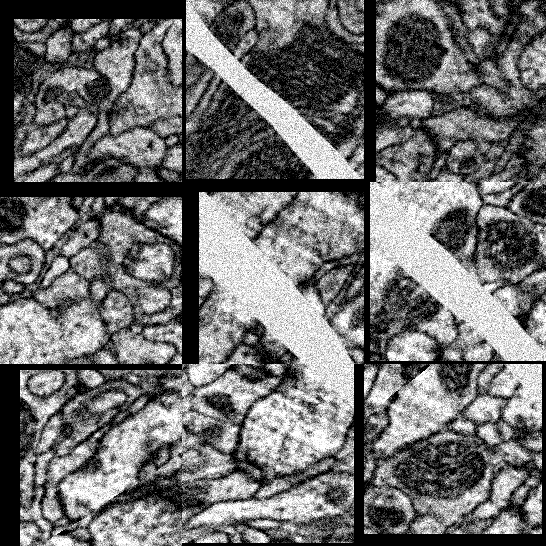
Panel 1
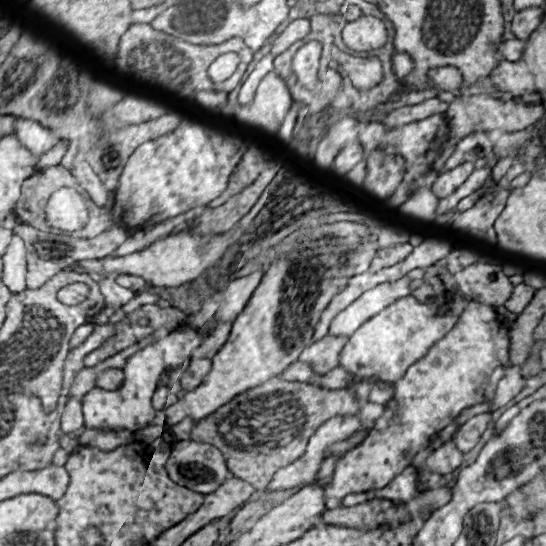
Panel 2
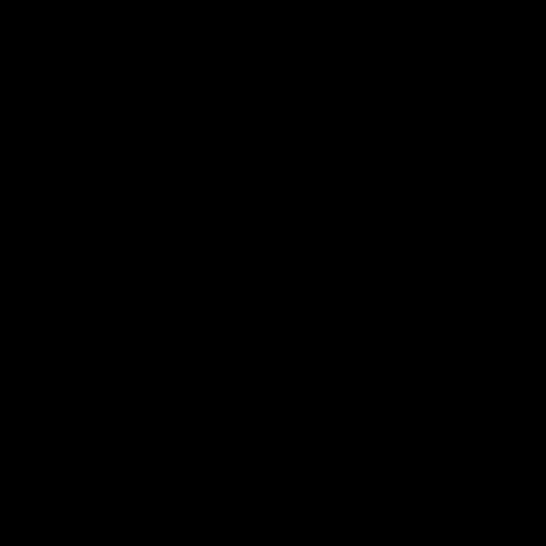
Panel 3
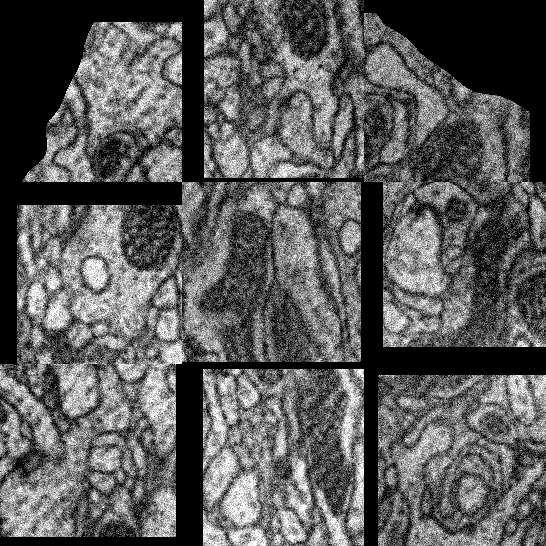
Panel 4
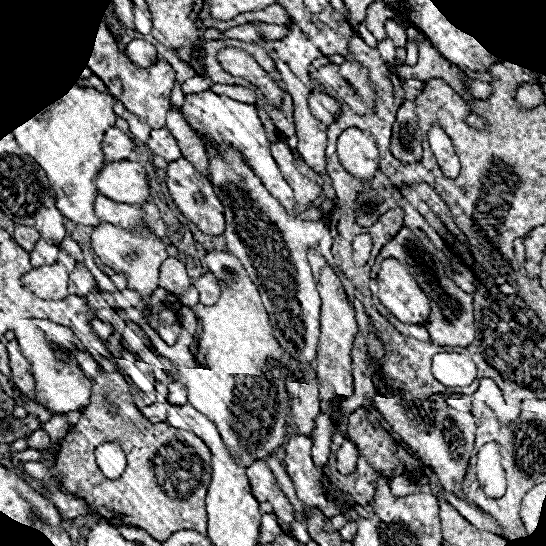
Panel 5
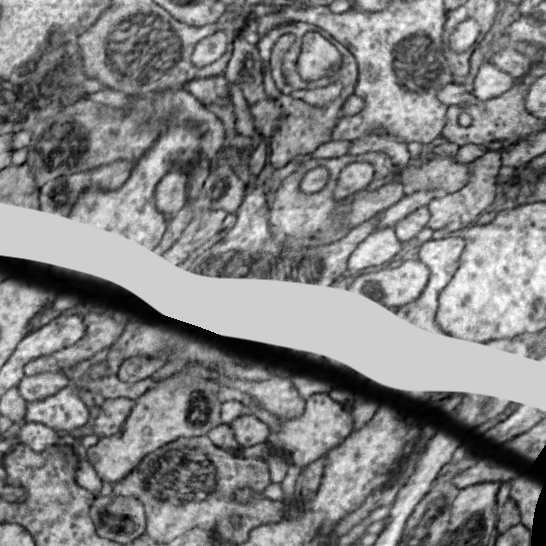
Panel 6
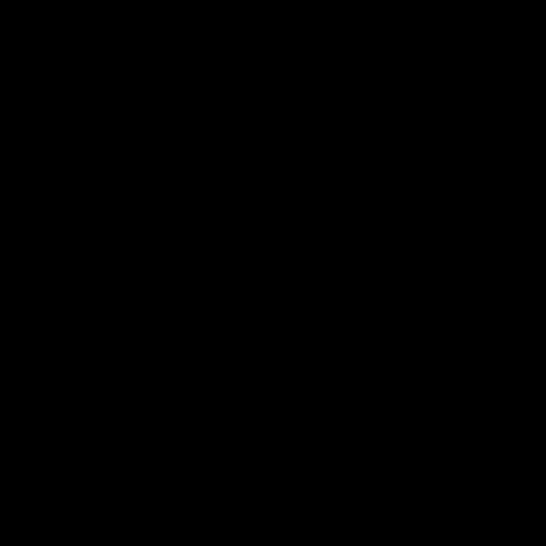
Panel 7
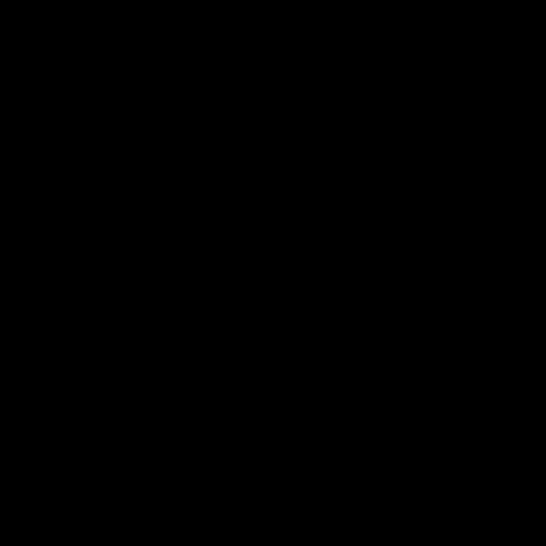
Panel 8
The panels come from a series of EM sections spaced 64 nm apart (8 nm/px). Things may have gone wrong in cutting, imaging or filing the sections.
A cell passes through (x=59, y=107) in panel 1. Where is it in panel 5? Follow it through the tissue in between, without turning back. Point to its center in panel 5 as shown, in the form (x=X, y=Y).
(x=208, y=289)

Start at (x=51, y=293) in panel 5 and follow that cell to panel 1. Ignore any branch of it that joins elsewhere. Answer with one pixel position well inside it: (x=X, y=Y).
(x=142, y=147)

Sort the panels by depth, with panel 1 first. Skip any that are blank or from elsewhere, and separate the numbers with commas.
1, 2, 6, 4, 5

